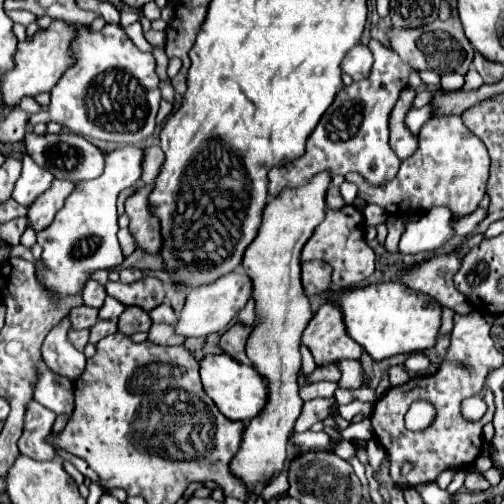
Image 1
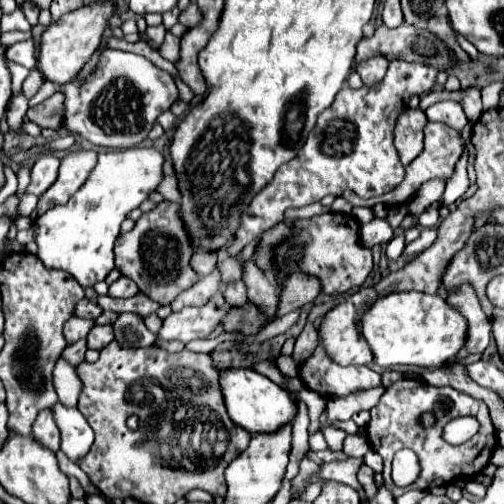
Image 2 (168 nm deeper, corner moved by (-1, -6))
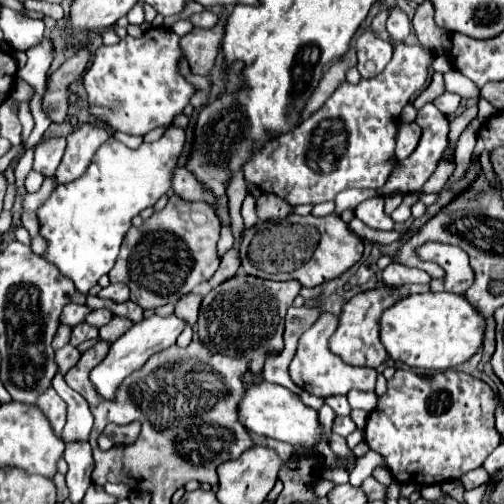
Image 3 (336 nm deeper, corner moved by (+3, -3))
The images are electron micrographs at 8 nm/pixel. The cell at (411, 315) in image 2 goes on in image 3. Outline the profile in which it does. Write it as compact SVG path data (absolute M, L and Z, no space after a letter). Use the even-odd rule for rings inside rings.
M420 293L408 295L382 315L380 339L390 359L402 361L414 369L444 371L466 363L478 353L484 341L486 321L464 295L456 293Z

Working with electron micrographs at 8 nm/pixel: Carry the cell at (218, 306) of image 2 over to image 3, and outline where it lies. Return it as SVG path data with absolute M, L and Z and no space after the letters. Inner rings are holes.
M152 315L148 319L142 319L140 323L132 325L118 341L114 341L108 349L108 355L90 371L90 383L94 385L96 393L110 401L114 399L114 393L116 389L120 387L120 383L134 371L138 371L154 353L160 353L164 349L168 349L170 345L176 343L176 337L180 335L180 331L186 327L186 323L182 319L178 319L176 315L170 315L170 317L158 317L158 315Z

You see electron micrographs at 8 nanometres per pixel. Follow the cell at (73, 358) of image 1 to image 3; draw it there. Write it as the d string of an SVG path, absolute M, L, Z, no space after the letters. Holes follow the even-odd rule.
M60 373L54 377L52 387L68 403L68 421L66 421L66 425L62 429L60 439L64 443L88 441L90 429L92 429L92 413L88 409L88 401L80 393L72 391Z

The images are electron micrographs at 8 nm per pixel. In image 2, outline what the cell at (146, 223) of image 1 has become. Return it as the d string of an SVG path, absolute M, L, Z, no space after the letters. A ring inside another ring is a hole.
M164 200L154 210L142 214L130 232L118 236L114 254L122 276L132 278L142 294L160 304L170 304L182 290L198 282L196 272L188 264L194 246L186 240L186 230L182 230L182 220L178 218L178 204L174 202Z

